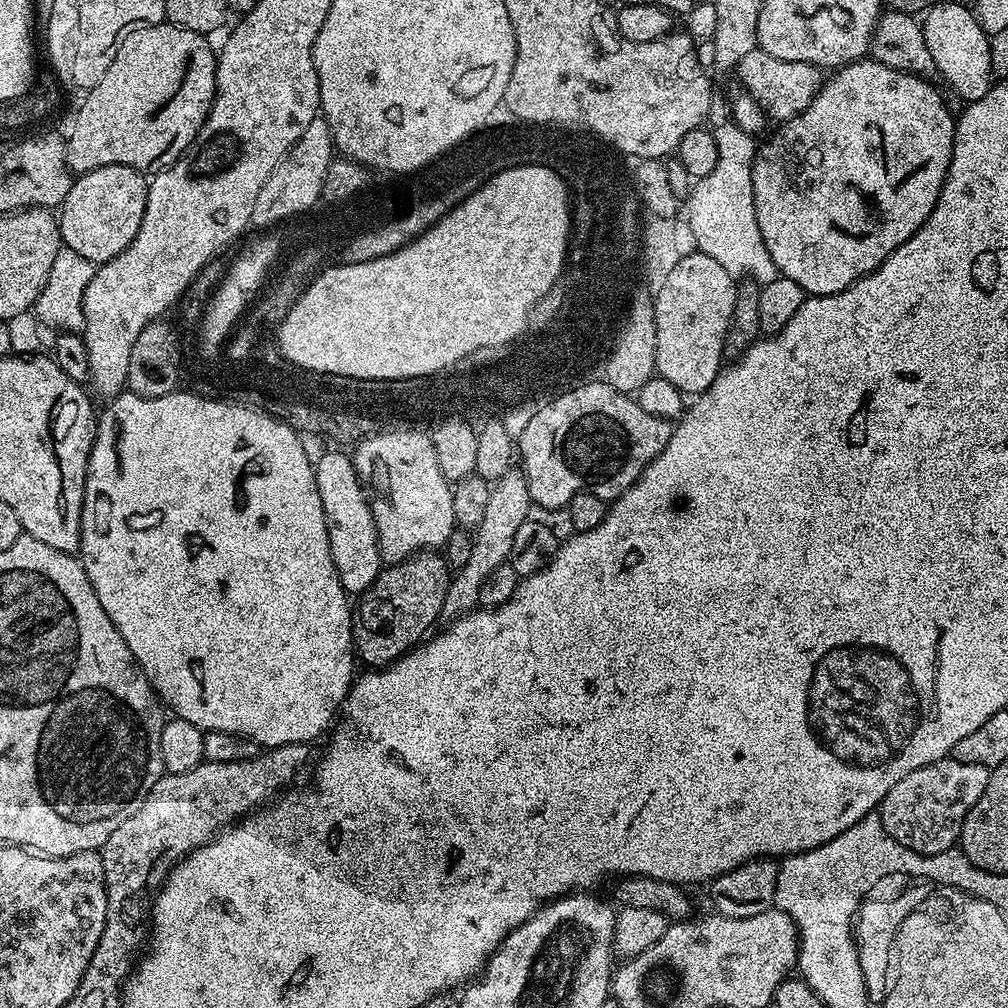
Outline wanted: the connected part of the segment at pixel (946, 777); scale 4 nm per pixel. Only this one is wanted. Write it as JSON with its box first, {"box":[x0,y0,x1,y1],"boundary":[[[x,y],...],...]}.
{"box":[878,758,989,854],"boundary":[[[945,758],[930,766],[922,766],[922,770],[914,770],[914,774],[906,774],[906,778],[896,783],[890,794],[886,794],[886,798],[880,803],[878,815],[884,823],[886,834],[890,834],[902,846],[918,850],[918,854],[942,854],[953,851],[957,847],[960,831],[966,822],[966,814],[970,814],[970,806],[974,806],[974,802],[978,802],[978,798],[982,798],[986,790],[988,773],[989,769],[982,766]]]}

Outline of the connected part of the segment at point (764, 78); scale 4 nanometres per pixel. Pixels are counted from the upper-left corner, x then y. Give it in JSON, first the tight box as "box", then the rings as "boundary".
{"box":[734,47,822,122],"boundary":[[[760,47],[750,50],[750,54],[746,54],[734,69],[735,75],[740,75],[740,84],[746,90],[747,95],[760,105],[762,112],[769,121],[783,122],[794,118],[798,114],[802,114],[806,110],[806,106],[810,106],[810,102],[814,102],[814,98],[820,92],[822,83],[821,69],[815,64],[807,64],[806,62],[786,62],[782,58],[774,58],[774,54],[766,54]]]}

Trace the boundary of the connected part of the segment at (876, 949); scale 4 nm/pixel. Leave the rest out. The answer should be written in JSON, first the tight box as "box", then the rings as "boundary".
{"box":[854,882,929,1006],"boundary":[[[916,882],[905,892],[897,896],[888,896],[885,900],[865,899],[856,911],[854,921],[854,935],[856,938],[856,949],[858,950],[858,966],[862,966],[862,978],[866,982],[868,997],[872,999],[873,1005],[879,1006],[886,997],[890,987],[890,973],[894,968],[894,949],[896,947],[896,935],[906,922],[906,918],[917,906],[928,897],[929,889],[923,883]]]}

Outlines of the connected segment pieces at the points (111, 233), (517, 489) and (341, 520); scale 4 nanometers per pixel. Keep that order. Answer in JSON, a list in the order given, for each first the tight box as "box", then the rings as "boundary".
[{"box":[58,166,149,265],"boundary":[[[102,166],[98,170],[79,173],[70,186],[70,194],[66,194],[63,204],[58,208],[58,223],[60,225],[60,239],[63,247],[82,254],[94,265],[102,265],[107,260],[113,260],[138,234],[142,226],[142,214],[146,210],[149,181],[141,173],[130,166]]]},{"box":[443,470,533,617],"boundary":[[[509,470],[502,479],[495,481],[494,486],[488,488],[486,514],[482,514],[482,522],[475,528],[471,537],[470,558],[466,561],[466,566],[462,566],[462,570],[451,577],[446,590],[443,610],[445,617],[462,616],[479,605],[479,590],[500,566],[508,563],[510,546],[514,546],[514,534],[518,534],[518,526],[522,526],[522,522],[530,519],[533,507],[523,471]]]},{"box":[314,450,382,592],"boundary":[[[326,450],[314,467],[318,498],[322,498],[322,514],[326,514],[326,534],[330,538],[330,554],[336,577],[342,582],[345,592],[365,592],[376,581],[382,567],[374,508],[371,503],[368,505],[369,493],[347,451]]]}]

